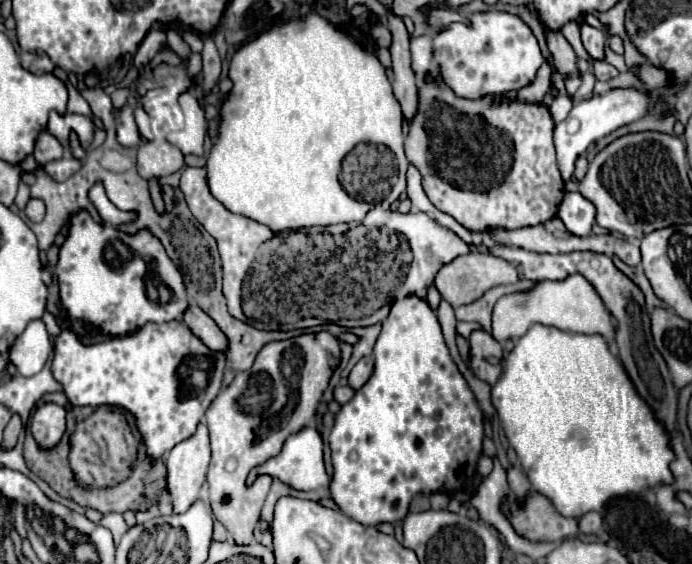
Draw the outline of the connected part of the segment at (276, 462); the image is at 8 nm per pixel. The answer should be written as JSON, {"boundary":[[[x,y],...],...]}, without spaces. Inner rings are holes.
{"boundary":[[[308,426],[308,428],[302,428],[300,432],[288,436],[288,440],[284,442],[284,448],[278,456],[270,458],[268,462],[264,462],[262,466],[254,468],[248,476],[248,482],[254,482],[254,478],[258,474],[270,474],[272,478],[278,478],[282,480],[284,484],[292,486],[292,488],[298,488],[298,490],[324,490],[328,486],[328,474],[326,474],[326,466],[324,466],[324,458],[322,458],[322,452],[324,450],[324,440],[322,440],[322,434],[314,428],[314,426]]]}

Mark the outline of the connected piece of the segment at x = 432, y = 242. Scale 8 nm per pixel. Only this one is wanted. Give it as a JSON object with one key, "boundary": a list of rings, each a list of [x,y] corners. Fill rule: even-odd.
{"boundary":[[[372,210],[362,224],[376,224],[376,226],[386,226],[386,228],[396,228],[396,232],[404,234],[412,246],[412,254],[414,260],[410,264],[408,276],[404,280],[404,288],[408,294],[414,294],[418,298],[426,298],[428,288],[434,284],[434,276],[438,274],[438,270],[444,264],[450,264],[454,258],[462,256],[462,254],[470,254],[472,246],[462,242],[454,232],[450,232],[448,228],[440,226],[436,220],[432,220],[428,214],[424,212],[410,212],[410,214],[400,214],[400,212],[392,212],[392,210]]]}

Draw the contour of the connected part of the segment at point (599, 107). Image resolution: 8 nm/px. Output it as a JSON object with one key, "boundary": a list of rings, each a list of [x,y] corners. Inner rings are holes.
{"boundary":[[[610,90],[604,96],[594,96],[592,100],[584,100],[580,104],[574,104],[568,118],[558,122],[554,128],[554,146],[556,146],[556,158],[562,172],[563,180],[571,180],[574,174],[576,158],[586,152],[586,148],[610,132],[618,130],[620,126],[626,126],[642,116],[648,114],[648,94],[640,90]]]}

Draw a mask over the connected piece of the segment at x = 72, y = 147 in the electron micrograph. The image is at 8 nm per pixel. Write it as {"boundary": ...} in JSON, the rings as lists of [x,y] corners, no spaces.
{"boundary":[[[72,132],[70,134],[70,144],[68,144],[68,150],[70,150],[70,154],[74,156],[74,158],[78,158],[78,160],[84,160],[86,158],[86,150],[82,148],[82,144],[80,144],[80,140],[78,140],[78,136]]]}

